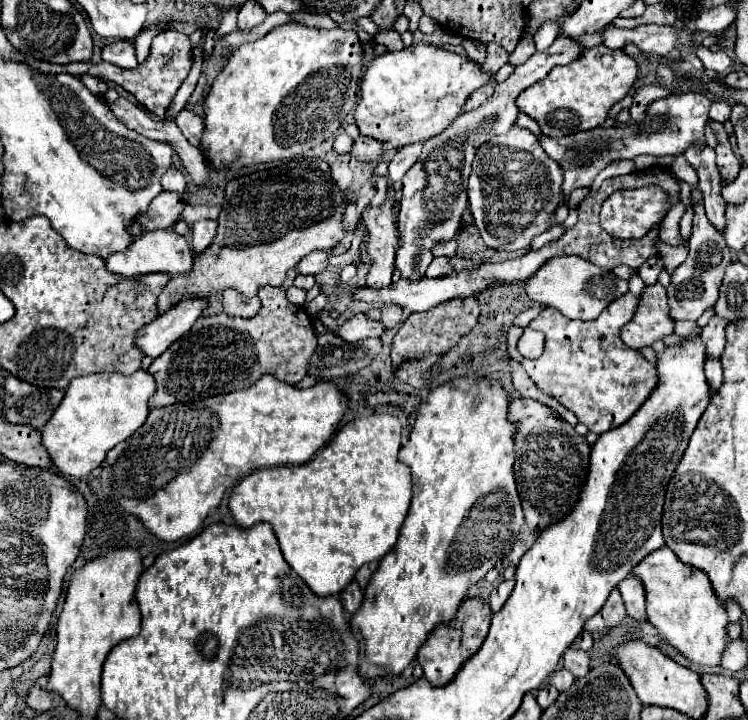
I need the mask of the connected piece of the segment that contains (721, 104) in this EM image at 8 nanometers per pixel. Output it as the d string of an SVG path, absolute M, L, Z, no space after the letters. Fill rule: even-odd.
M716 101L710 107L710 119L718 121L718 123L726 123L730 117L730 103L726 101Z

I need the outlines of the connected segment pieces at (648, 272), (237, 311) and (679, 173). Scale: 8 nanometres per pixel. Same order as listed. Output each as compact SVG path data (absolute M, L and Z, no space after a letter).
M650 257L650 259L638 269L638 275L642 277L642 281L644 281L646 285L650 285L650 283L658 281L658 275L662 273L662 269L664 269L662 259L660 259L660 257Z
M228 289L222 293L222 307L226 315L236 315L236 317L254 317L260 311L260 299L244 299L236 289Z
M676 155L676 157L674 157L672 173L674 173L680 181L688 183L690 187L696 187L696 185L698 185L698 175L696 175L694 167L684 159L684 155Z

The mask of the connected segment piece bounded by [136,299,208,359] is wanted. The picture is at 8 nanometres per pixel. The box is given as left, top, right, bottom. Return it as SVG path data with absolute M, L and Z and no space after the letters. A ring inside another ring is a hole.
M180 299L176 307L170 307L164 315L158 315L152 323L138 331L136 335L138 347L146 355L156 359L176 339L180 339L188 329L192 329L192 325L204 313L206 307L208 299Z

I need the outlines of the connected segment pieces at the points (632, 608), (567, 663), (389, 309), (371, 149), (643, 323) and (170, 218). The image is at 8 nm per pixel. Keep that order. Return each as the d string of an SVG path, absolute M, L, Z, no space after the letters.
M628 575L624 581L618 583L618 589L622 593L626 611L632 619L636 621L644 621L646 619L646 609L644 609L644 585L640 583L640 579L636 579L636 575Z
M566 649L564 653L564 667L572 671L576 677L584 677L588 673L588 653L586 651L576 651L576 649Z
M394 303L390 305L384 305L384 307L374 307L366 313L370 319L378 319L386 325L386 329L392 329L392 327L398 327L400 321L402 321L402 307L396 307Z
M360 135L356 141L354 141L354 147L352 147L352 155L360 161L372 161L376 157L382 155L382 143L376 141L376 139L370 139L370 137L364 137Z
M656 283L644 289L640 297L638 311L630 323L622 329L622 341L630 349L652 347L656 341L662 341L666 335L674 333L674 319L668 315L668 295L666 289Z
M162 191L152 199L148 211L138 219L138 223L132 225L130 233L142 235L144 231L172 229L178 223L178 217L182 215L186 203L186 197L178 191Z

